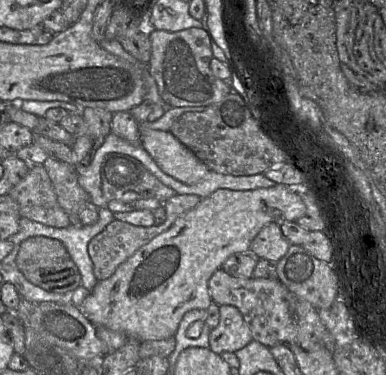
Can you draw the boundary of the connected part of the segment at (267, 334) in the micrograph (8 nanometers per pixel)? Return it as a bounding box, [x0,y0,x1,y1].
[208,268,336,354]

